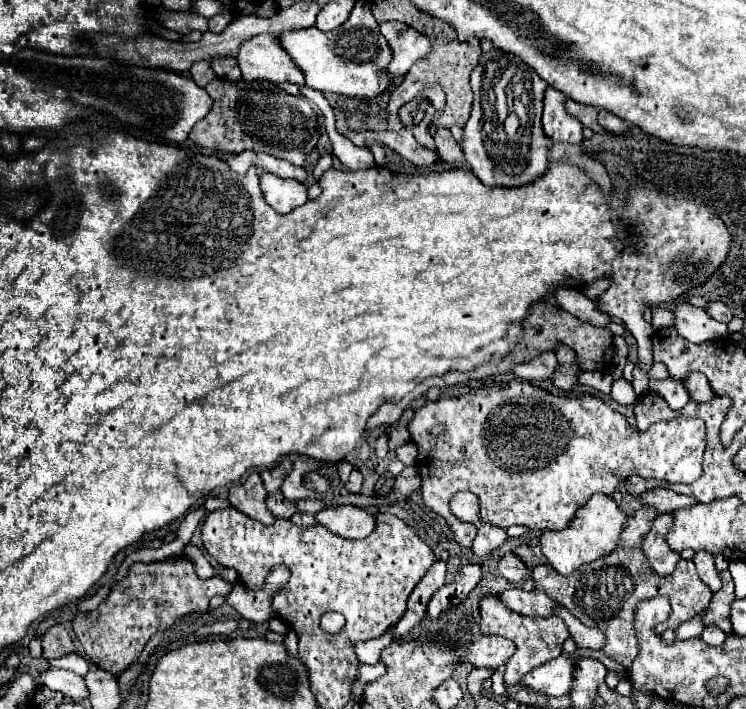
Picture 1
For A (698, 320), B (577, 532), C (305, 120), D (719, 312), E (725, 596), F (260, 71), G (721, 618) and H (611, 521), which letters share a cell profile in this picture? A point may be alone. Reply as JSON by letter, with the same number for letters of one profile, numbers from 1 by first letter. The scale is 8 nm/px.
{"A":1,"B":2,"C":3,"D":4,"E":5,"F":6,"G":5,"H":2}

